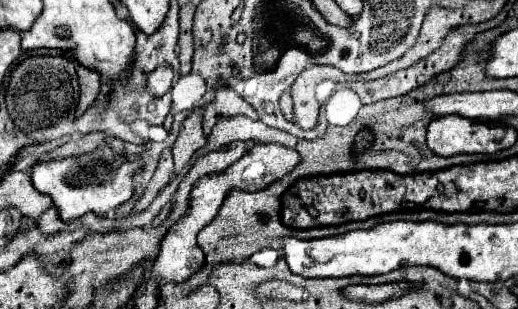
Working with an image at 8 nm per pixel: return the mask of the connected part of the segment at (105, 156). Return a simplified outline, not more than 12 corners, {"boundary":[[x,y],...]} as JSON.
{"boundary":[[109,147],[33,165],[61,219],[111,215],[133,195],[135,155]]}

